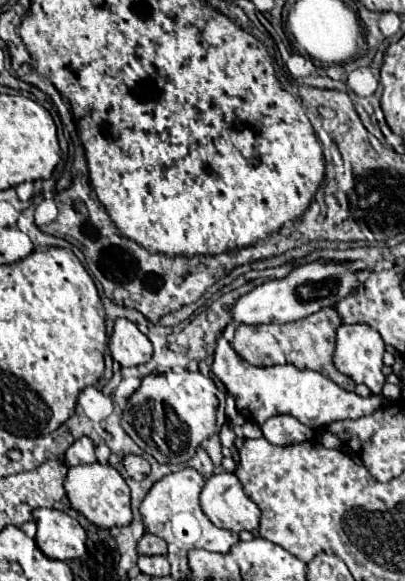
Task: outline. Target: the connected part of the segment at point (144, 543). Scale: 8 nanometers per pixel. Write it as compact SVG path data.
M145 532L145 536L139 540L137 544L137 552L139 554L147 554L147 556L155 556L155 554L167 554L167 544L163 538Z

